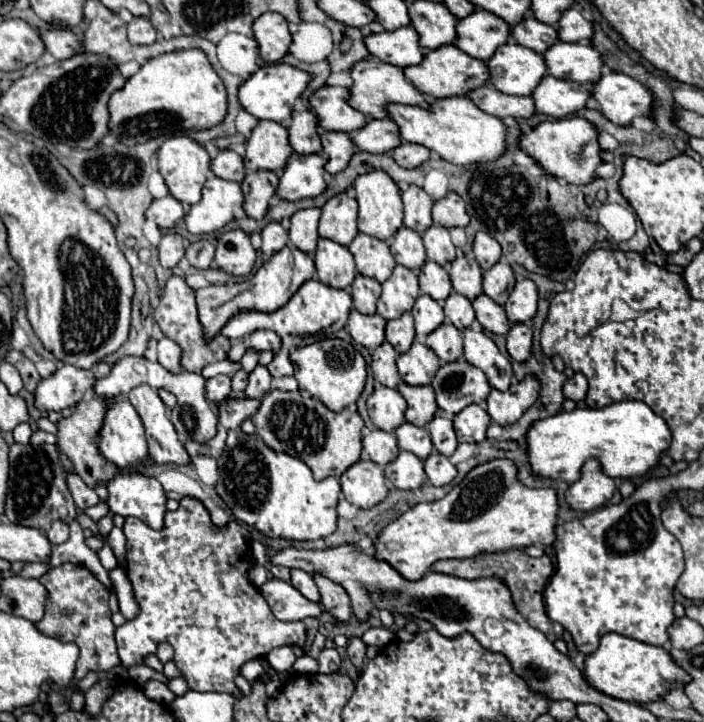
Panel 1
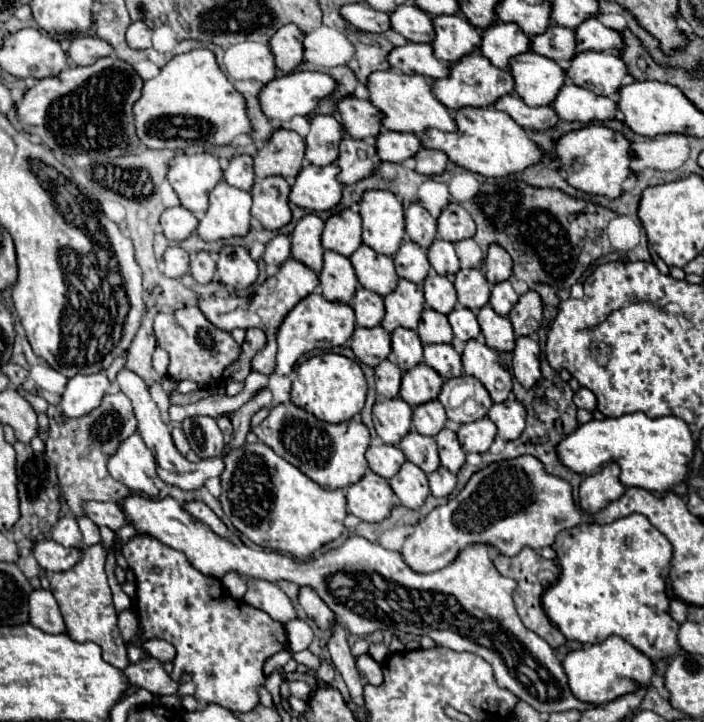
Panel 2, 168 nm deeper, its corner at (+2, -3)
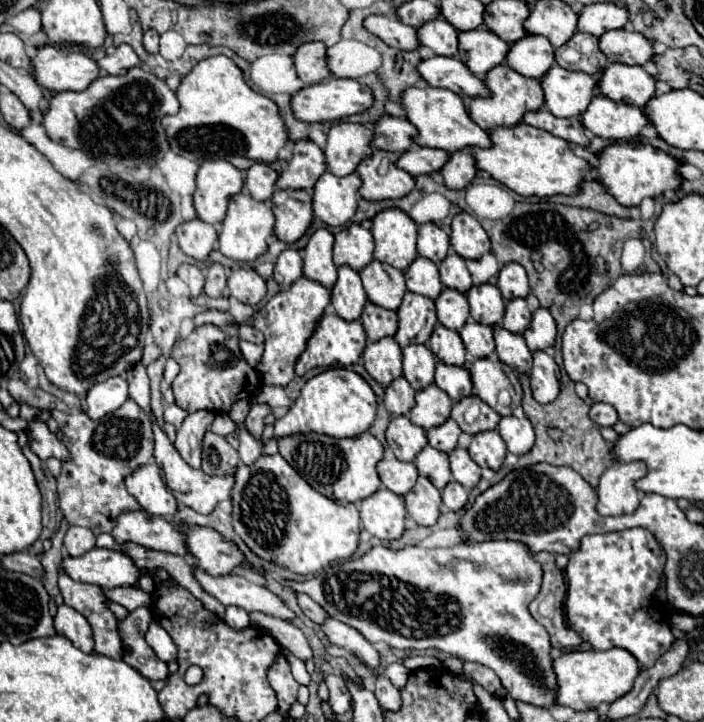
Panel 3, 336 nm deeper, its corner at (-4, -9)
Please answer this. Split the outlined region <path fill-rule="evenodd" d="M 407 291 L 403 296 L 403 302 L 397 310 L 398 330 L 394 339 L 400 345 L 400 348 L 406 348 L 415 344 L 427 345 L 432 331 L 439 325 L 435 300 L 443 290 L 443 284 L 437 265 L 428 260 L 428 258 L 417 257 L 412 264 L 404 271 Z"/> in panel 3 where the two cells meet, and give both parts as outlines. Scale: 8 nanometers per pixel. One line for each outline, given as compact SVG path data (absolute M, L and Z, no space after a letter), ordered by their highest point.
M417 257L404 271L407 291L435 301L443 290L437 265L428 258Z
M406 291L397 315L398 330L393 338L402 349L415 344L427 345L432 331L439 325L435 301L414 292Z

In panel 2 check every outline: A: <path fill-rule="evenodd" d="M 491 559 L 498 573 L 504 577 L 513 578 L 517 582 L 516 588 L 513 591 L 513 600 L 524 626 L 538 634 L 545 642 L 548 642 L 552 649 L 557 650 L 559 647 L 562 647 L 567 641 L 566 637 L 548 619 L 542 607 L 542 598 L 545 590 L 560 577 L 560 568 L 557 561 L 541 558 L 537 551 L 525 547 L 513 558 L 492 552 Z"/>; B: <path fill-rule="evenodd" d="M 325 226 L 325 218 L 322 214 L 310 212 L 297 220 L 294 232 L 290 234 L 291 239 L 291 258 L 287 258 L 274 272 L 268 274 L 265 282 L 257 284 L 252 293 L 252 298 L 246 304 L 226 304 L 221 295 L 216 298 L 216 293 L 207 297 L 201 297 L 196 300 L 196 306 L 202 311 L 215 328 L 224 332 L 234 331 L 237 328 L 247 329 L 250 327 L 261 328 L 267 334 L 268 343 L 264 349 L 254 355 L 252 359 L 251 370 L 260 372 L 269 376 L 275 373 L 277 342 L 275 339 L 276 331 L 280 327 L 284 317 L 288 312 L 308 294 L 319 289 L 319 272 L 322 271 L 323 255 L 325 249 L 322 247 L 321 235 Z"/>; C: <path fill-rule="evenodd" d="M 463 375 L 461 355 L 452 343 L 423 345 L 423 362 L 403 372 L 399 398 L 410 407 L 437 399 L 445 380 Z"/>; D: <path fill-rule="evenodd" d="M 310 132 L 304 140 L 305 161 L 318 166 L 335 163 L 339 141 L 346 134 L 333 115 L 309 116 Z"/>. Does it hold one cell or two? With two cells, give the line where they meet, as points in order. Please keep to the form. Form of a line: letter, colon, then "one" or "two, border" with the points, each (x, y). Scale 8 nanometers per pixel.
A: one
B: two, border (291, 258), (293, 257), (301, 261), (318, 273)
C: two, border (423, 362), (427, 363), (444, 380)
D: one

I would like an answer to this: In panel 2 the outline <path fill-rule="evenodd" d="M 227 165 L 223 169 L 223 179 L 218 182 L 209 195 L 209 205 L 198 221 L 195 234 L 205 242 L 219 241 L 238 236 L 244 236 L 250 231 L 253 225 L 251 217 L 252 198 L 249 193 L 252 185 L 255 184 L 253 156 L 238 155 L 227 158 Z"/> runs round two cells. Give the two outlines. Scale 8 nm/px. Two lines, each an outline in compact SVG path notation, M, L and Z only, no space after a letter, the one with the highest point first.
M238 155L227 158L227 165L223 169L223 179L230 186L244 191L250 191L255 184L253 156Z
M221 179L210 192L209 205L195 234L205 242L244 236L253 225L251 206L249 191L234 188Z

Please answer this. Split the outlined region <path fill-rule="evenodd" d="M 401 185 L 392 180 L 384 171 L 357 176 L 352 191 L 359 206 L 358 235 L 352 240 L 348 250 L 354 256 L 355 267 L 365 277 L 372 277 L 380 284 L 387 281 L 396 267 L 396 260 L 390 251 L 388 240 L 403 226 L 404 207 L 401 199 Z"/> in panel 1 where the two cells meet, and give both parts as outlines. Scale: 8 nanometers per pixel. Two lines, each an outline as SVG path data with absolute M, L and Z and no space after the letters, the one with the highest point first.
M374 170L371 173L357 176L352 191L359 206L357 226L359 232L381 241L394 237L403 226L404 207L401 199L401 185L392 180L384 171Z
M359 232L347 248L354 256L357 272L376 279L380 284L389 279L397 265L388 241Z

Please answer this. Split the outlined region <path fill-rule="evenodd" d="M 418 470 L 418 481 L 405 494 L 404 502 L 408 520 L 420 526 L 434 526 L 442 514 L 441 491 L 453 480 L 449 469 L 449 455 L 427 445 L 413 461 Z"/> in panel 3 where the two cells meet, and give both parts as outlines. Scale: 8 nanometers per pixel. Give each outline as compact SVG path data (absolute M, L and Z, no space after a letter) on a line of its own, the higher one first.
M427 445L422 449L413 461L419 476L428 478L432 485L438 490L444 490L450 480L453 480L451 469L449 469L449 455L440 452L436 448Z
M419 476L414 488L405 494L404 502L408 520L420 526L434 526L442 514L441 490L429 482L425 476Z

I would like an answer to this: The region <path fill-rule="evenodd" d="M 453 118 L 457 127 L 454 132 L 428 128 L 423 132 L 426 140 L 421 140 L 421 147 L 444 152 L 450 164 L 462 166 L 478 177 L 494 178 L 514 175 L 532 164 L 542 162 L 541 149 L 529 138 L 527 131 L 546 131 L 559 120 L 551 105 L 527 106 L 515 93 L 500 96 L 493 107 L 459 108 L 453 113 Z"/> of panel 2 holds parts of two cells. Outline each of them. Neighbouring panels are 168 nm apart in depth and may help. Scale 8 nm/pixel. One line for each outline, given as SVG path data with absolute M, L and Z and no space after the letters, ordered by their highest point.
M515 93L497 98L493 108L508 114L518 126L527 131L546 131L554 127L559 120L551 105L527 106Z
M464 106L455 110L453 118L457 127L454 132L428 128L423 132L426 140L421 140L421 147L444 152L450 164L462 166L478 177L500 178L514 175L532 164L542 162L539 146L529 138L527 130L518 126L505 112L491 106Z

